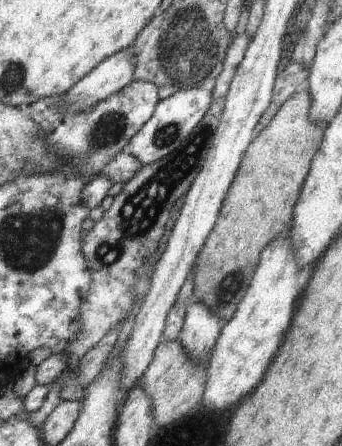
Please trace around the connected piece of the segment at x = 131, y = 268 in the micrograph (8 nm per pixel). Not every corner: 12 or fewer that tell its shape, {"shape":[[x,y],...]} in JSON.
{"shape":[[233,35],[211,106],[161,160],[142,165],[94,222],[81,252],[91,288],[59,386],[133,310],[138,270],[203,166],[251,39]]}

